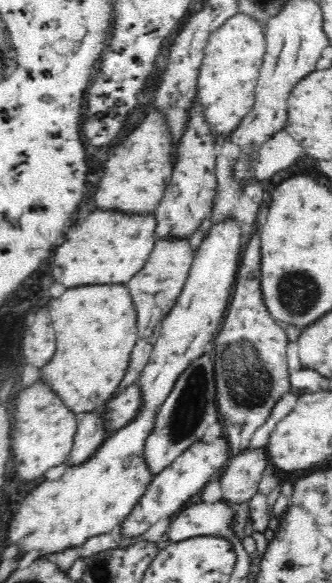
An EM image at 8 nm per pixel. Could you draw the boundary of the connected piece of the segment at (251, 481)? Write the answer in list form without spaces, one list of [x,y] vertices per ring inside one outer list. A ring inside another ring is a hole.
[[[250,447],[231,455],[221,472],[223,500],[231,506],[249,502],[259,491],[259,483],[270,463],[265,447]]]

